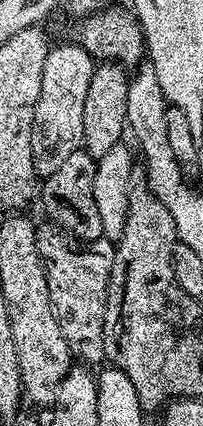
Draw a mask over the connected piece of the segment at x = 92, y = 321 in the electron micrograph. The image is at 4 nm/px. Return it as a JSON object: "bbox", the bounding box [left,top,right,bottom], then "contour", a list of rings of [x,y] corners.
{"bbox":[35,225,108,365],"contour":[[[54,225],[46,226],[40,226],[36,230],[35,240],[37,241],[37,253],[41,257],[43,268],[47,274],[51,308],[54,309],[57,321],[61,325],[61,333],[71,344],[71,353],[76,360],[87,365],[99,362],[99,364],[102,364],[107,359],[107,346],[103,340],[103,330],[105,329],[105,309],[103,304],[107,297],[108,256],[103,256],[99,251],[91,251],[95,249],[84,245],[80,240],[72,239],[70,235],[66,235],[64,231],[59,230]]]}

